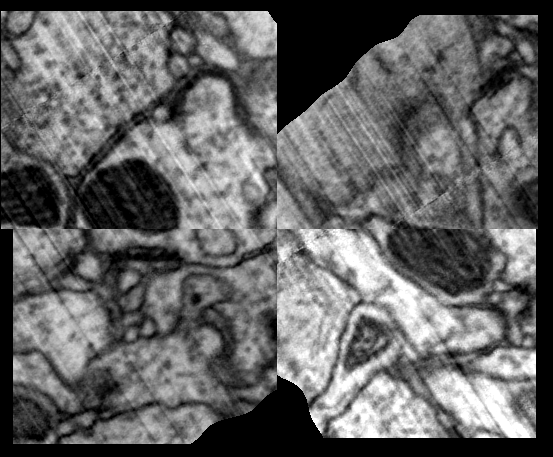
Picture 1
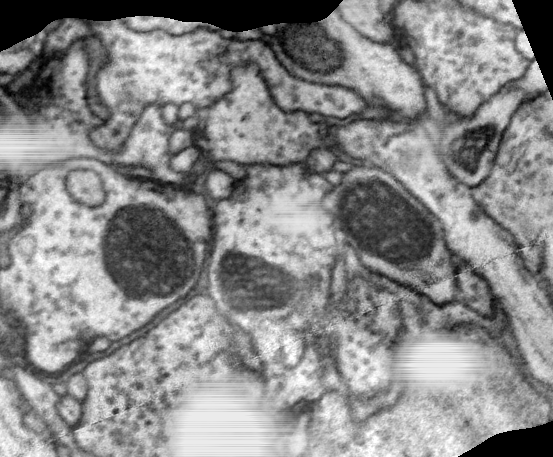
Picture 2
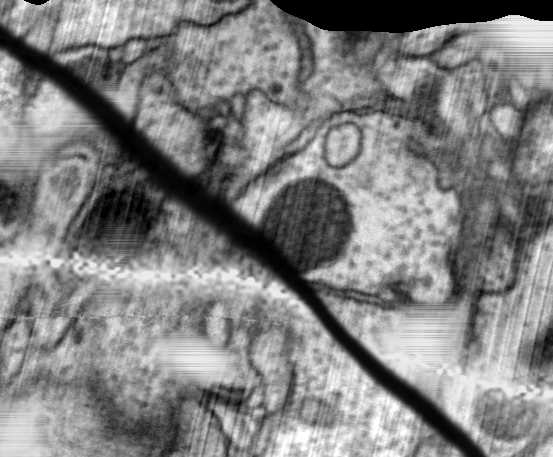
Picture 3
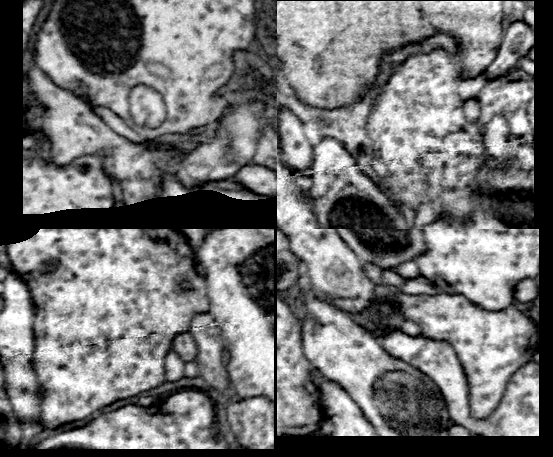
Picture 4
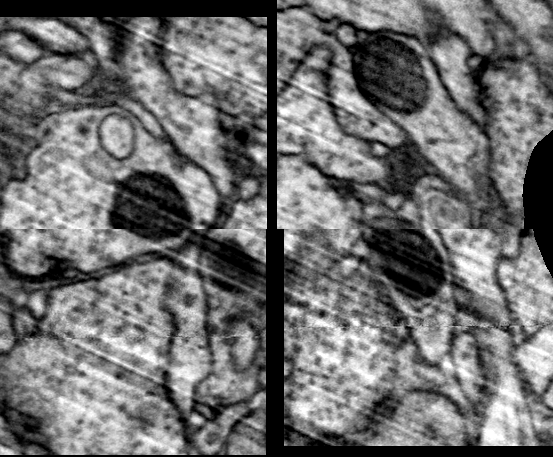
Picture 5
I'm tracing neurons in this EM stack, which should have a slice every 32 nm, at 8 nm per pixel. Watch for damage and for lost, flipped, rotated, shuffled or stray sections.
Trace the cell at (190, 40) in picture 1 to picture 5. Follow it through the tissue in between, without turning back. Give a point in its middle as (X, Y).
(25, 326)

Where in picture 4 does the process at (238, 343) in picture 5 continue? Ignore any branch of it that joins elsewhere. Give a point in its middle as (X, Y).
(495, 137)

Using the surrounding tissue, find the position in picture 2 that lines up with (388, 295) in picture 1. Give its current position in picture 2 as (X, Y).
(442, 188)

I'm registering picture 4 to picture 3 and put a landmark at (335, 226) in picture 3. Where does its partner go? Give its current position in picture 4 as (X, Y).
(128, 24)

